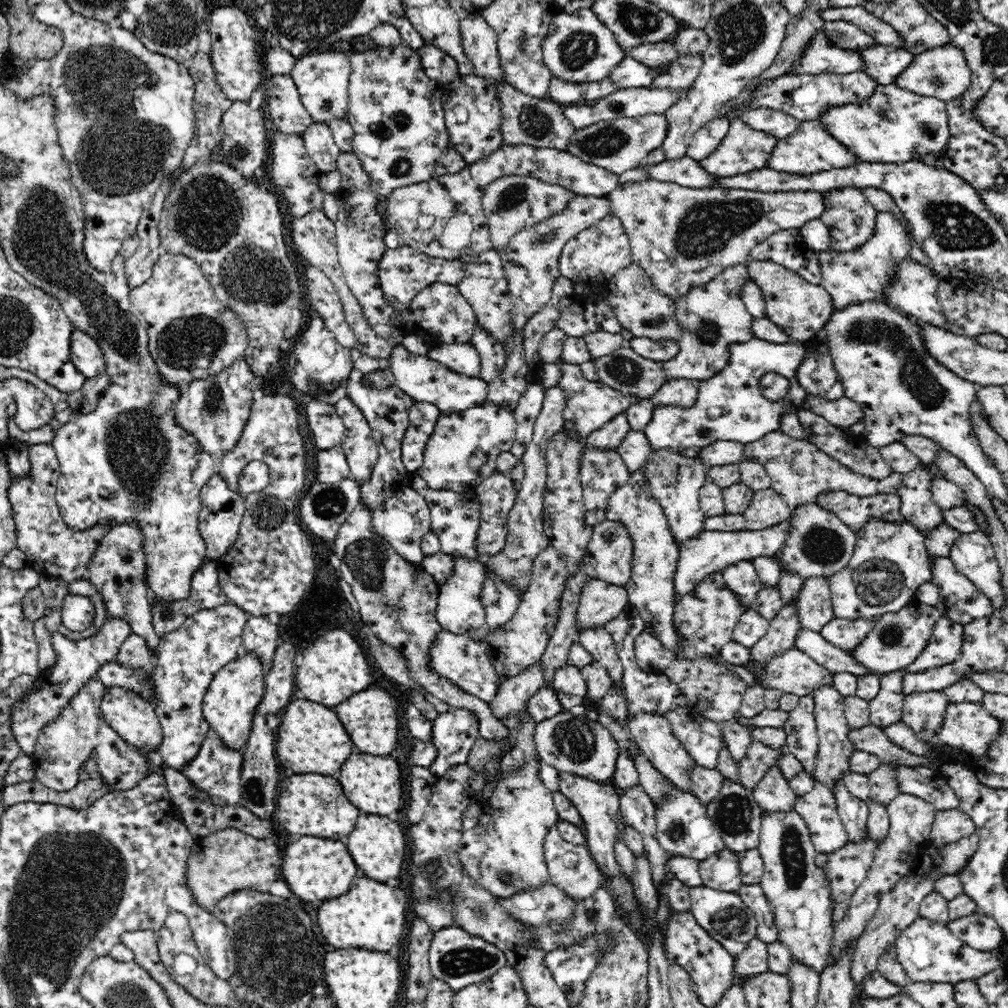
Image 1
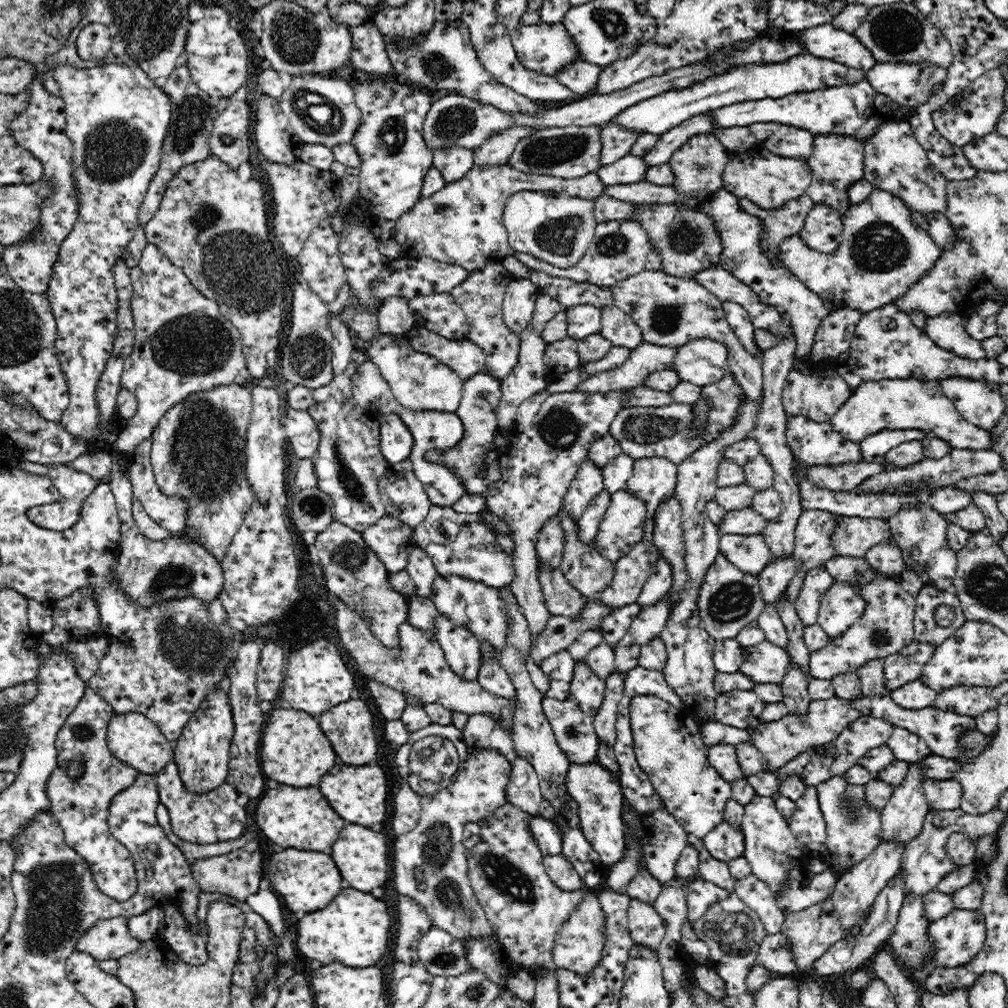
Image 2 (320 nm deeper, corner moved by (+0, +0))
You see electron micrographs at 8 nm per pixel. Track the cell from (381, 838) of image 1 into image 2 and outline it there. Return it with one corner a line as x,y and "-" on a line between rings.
346,824
338,835
338,840
332,846
331,856
342,868
341,888
356,888
362,892
380,890
386,884
388,870
390,870
390,854
388,854
388,837
381,831
375,832
370,828
358,824

